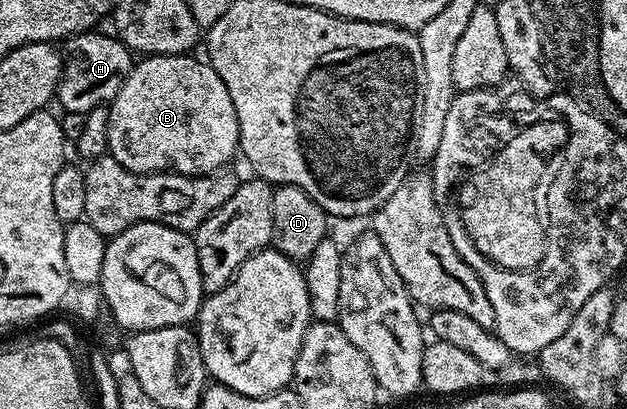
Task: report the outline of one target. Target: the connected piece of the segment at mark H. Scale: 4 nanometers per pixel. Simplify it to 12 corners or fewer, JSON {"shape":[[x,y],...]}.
{"shape":[[117,36],[65,38],[65,112],[109,106],[136,64]]}

